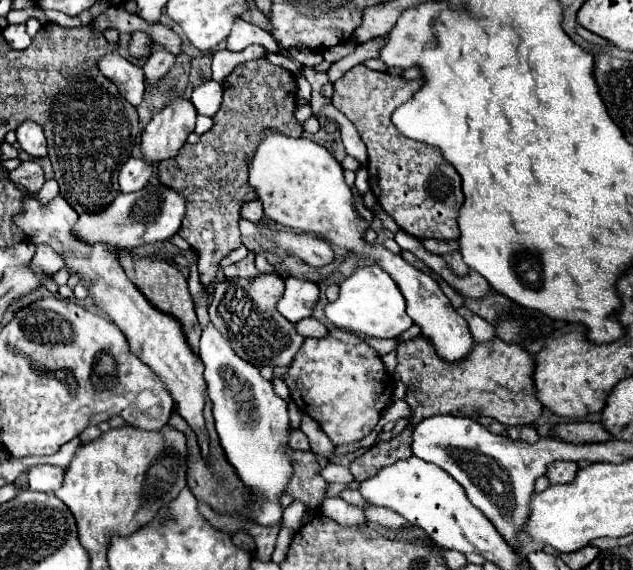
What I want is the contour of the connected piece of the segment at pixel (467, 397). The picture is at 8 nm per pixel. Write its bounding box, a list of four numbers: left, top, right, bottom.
[395,334,543,426]

